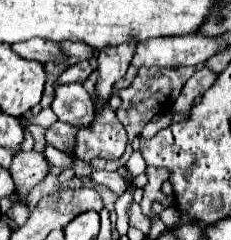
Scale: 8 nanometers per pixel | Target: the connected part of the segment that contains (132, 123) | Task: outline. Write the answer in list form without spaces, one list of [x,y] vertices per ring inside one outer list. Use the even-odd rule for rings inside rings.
[[[152,66],[152,68],[140,68],[136,78],[132,80],[132,84],[128,88],[122,88],[118,92],[118,96],[122,98],[122,106],[116,110],[116,116],[118,120],[122,122],[122,126],[126,128],[128,132],[128,146],[126,146],[126,152],[122,154],[122,158],[118,160],[104,160],[104,158],[94,158],[90,164],[92,164],[92,170],[96,168],[104,168],[104,170],[118,170],[120,166],[126,164],[126,160],[130,158],[132,154],[132,138],[138,136],[142,132],[142,128],[160,112],[164,110],[170,110],[170,106],[176,102],[178,94],[182,92],[182,86],[184,82],[196,72],[194,66],[188,66],[188,68],[158,68],[158,66]]]

